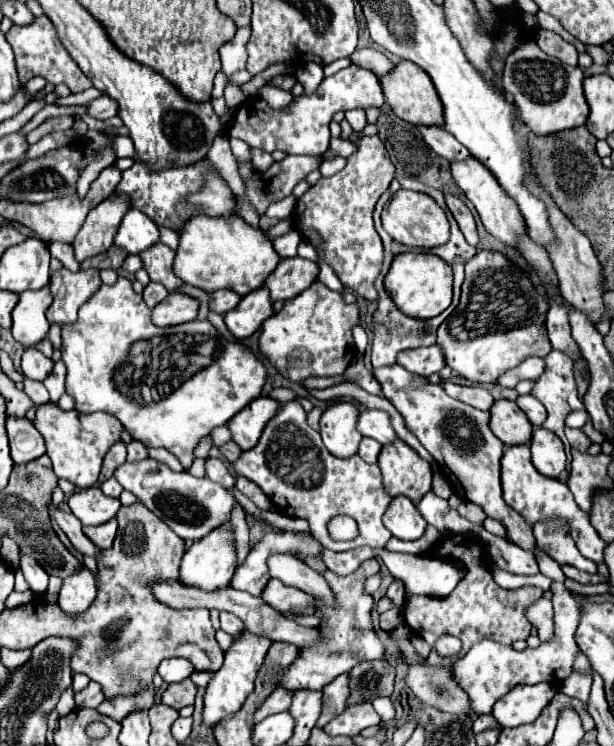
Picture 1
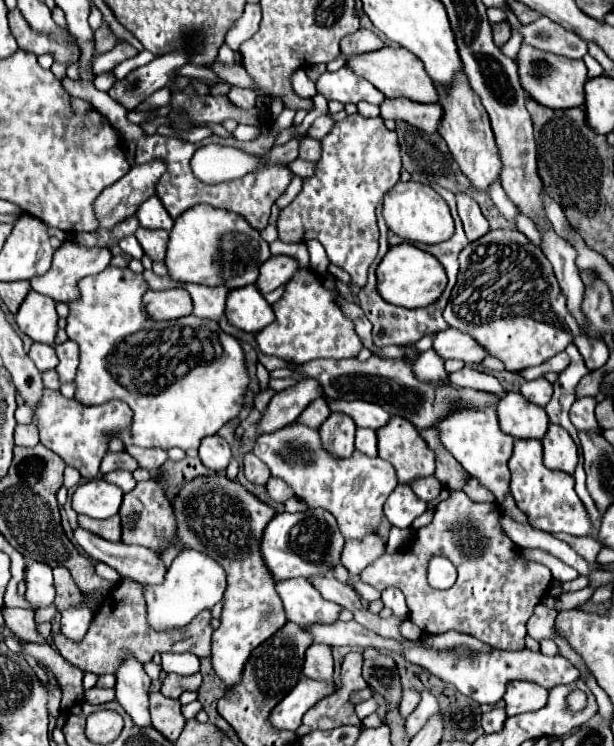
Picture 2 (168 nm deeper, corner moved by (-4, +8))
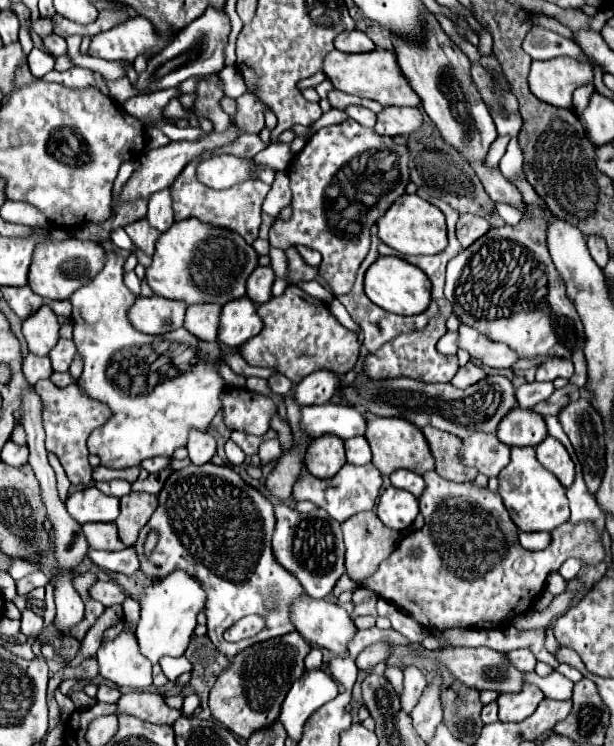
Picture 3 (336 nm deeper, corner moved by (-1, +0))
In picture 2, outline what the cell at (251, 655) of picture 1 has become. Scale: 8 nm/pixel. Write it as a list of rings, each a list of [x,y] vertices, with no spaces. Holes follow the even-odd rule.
[[[226,475],[198,477],[186,483],[172,503],[178,521],[178,537],[174,543],[192,547],[212,555],[228,575],[224,593],[224,607],[220,627],[212,637],[212,667],[226,689],[240,683],[242,669],[250,653],[268,637],[272,637],[284,623],[284,607],[274,591],[274,579],[264,567],[260,557],[260,537],[266,523],[274,517],[274,509],[260,503],[240,483],[230,481]]]

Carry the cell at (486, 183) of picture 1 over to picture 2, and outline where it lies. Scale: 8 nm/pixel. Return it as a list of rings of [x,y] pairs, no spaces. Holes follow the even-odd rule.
[[[458,73],[458,77],[454,79],[454,83],[450,85],[450,89],[440,89],[440,103],[444,107],[444,117],[440,123],[440,135],[444,137],[444,141],[448,143],[448,149],[454,157],[454,161],[458,163],[458,167],[462,169],[462,173],[470,179],[472,187],[488,193],[490,185],[500,181],[500,169],[502,169],[502,161],[500,161],[500,151],[490,127],[490,119],[486,109],[482,107],[482,103],[478,101],[478,97],[474,95],[472,87],[468,85],[468,79],[464,73]]]

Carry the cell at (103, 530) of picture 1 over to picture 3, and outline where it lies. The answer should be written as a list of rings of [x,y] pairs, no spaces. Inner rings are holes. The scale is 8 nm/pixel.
[[[85,523],[83,531],[85,531],[85,537],[87,537],[91,549],[121,551],[125,547],[117,537],[115,523]]]

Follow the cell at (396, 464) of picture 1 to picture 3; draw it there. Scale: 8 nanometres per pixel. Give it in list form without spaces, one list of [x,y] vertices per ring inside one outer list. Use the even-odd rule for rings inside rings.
[[[363,413],[363,417],[367,417],[365,439],[369,441],[369,447],[373,451],[371,461],[383,475],[389,477],[395,469],[409,469],[409,471],[415,471],[417,475],[423,475],[425,471],[431,471],[435,467],[427,439],[419,429],[415,429],[415,425],[399,417],[375,417],[373,413]]]

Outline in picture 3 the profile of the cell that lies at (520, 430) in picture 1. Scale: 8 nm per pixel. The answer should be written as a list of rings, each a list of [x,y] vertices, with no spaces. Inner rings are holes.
[[[517,407],[499,423],[497,437],[509,447],[537,447],[547,437],[547,427],[539,413]]]

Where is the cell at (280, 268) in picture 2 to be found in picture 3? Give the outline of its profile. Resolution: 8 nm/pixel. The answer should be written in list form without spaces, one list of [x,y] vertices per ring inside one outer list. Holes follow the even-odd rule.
[[[257,267],[251,277],[247,279],[247,297],[255,303],[261,305],[271,299],[271,285],[275,281],[275,273],[271,267]]]

